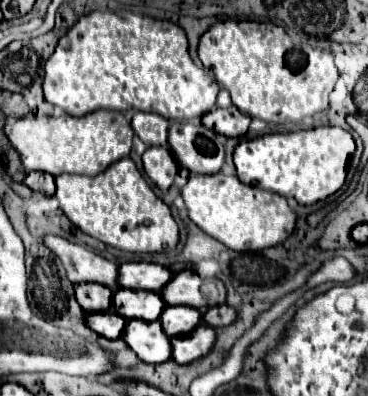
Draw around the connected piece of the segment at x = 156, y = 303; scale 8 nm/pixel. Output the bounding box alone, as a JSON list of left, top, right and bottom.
[113,289,165,321]

